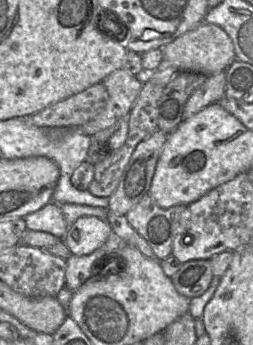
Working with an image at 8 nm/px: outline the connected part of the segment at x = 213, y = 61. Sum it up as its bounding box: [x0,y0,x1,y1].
[160,21,236,76]

